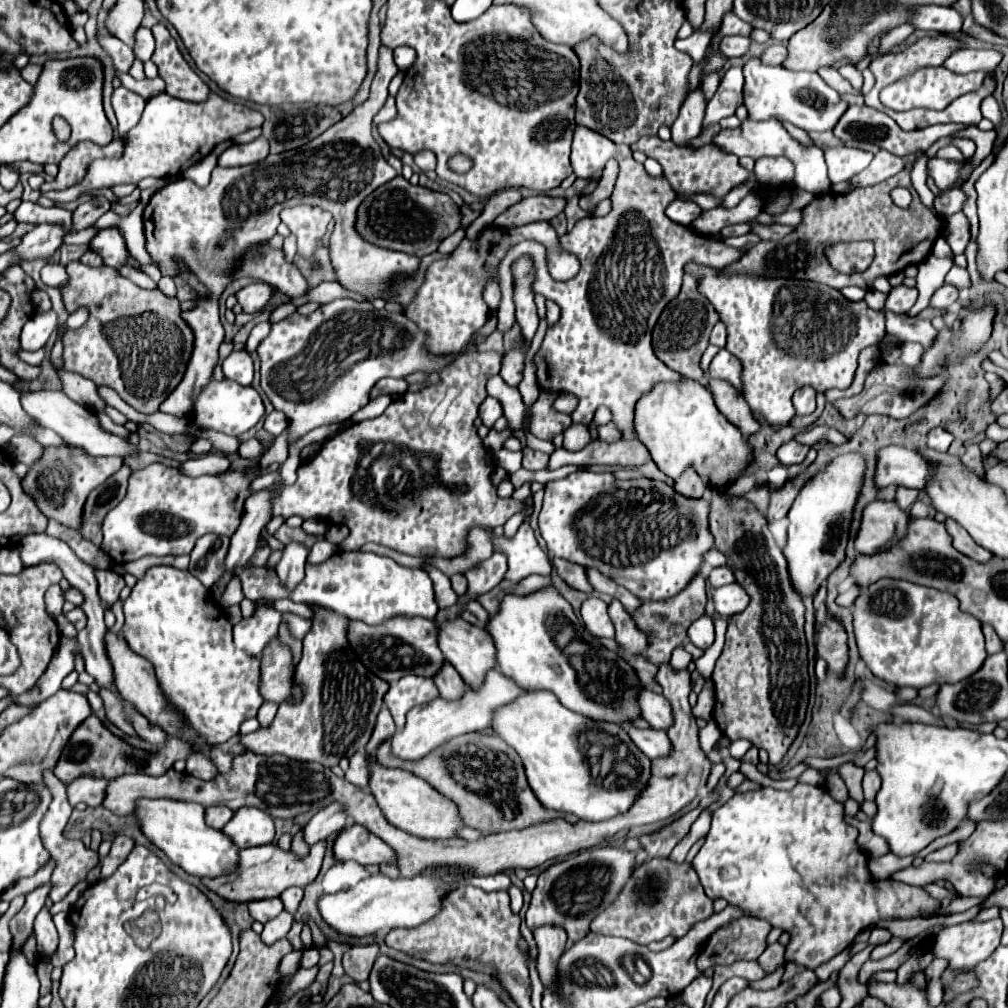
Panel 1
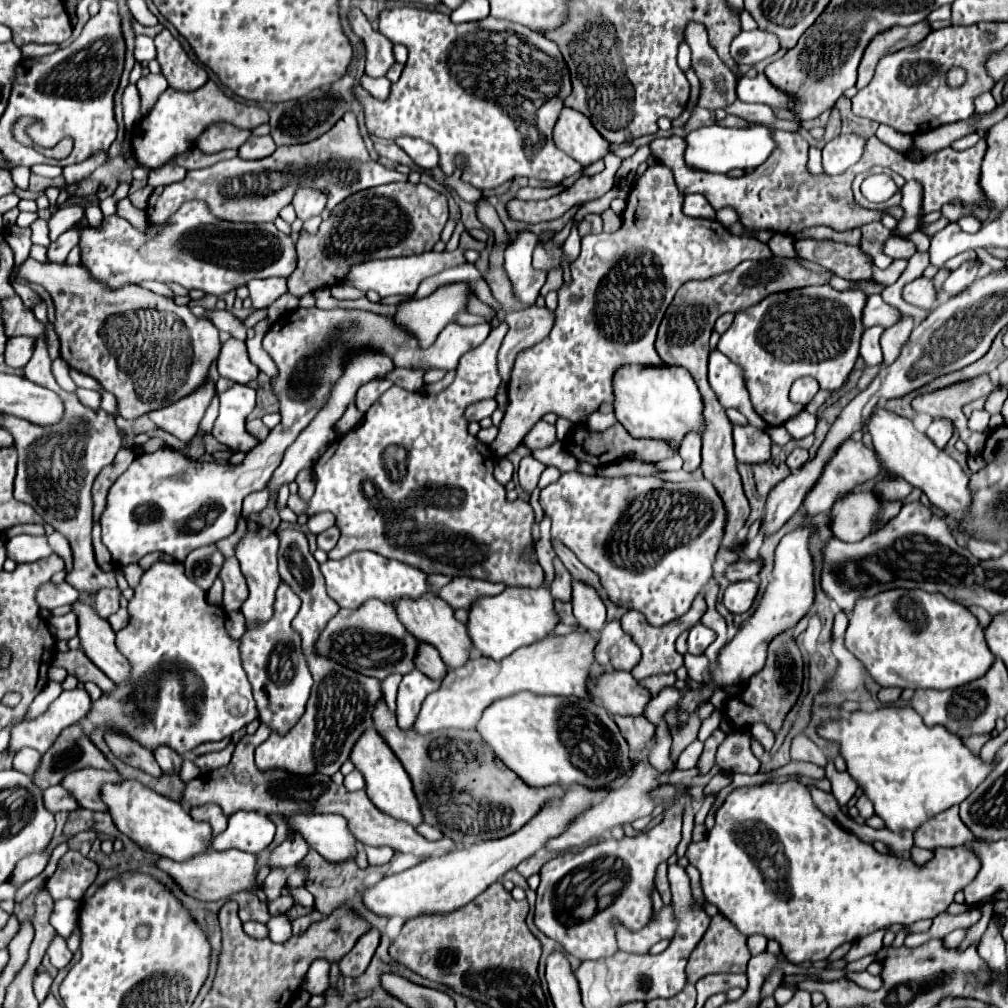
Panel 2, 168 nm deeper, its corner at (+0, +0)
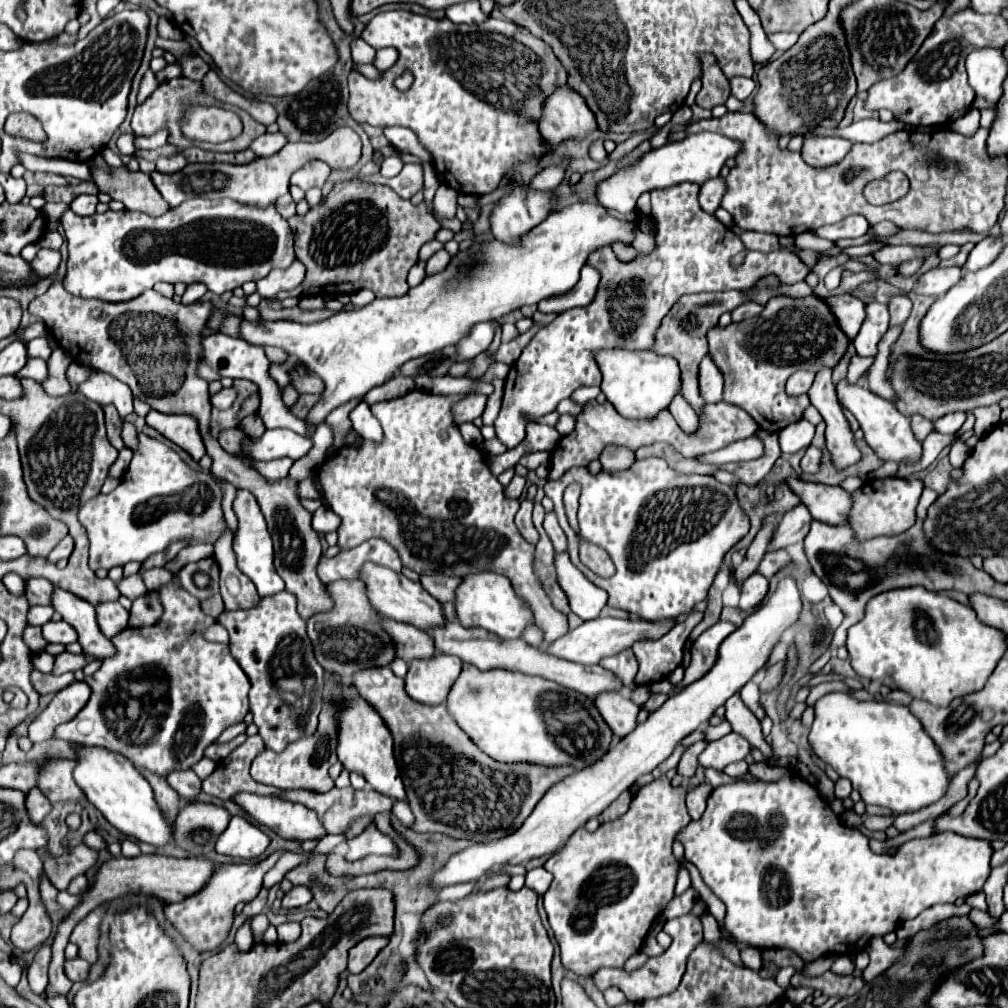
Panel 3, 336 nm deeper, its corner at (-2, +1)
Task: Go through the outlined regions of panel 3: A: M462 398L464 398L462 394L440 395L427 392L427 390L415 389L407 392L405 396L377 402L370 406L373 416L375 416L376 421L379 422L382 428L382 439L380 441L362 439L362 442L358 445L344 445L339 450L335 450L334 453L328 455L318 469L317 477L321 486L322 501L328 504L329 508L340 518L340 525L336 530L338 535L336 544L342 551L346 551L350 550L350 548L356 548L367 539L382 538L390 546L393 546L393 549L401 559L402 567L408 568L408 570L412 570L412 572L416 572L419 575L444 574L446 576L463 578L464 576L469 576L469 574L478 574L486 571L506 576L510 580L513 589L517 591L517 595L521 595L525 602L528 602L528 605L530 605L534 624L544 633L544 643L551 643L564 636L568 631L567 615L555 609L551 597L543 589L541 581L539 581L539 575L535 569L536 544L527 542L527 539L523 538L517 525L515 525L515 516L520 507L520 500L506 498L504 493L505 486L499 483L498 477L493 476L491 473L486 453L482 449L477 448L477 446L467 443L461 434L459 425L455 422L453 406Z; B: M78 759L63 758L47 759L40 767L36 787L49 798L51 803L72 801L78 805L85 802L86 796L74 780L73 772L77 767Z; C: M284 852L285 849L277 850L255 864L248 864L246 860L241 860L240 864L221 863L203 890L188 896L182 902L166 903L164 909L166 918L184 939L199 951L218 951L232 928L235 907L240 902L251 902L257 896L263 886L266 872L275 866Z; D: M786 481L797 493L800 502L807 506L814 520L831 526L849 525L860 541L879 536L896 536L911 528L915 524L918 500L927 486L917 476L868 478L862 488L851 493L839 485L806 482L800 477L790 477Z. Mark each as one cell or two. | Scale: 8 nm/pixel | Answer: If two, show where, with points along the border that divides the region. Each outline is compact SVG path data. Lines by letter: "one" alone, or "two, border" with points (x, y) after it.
A: one
B: one
C: one
D: two, border (854, 493), (848, 515), (848, 524)

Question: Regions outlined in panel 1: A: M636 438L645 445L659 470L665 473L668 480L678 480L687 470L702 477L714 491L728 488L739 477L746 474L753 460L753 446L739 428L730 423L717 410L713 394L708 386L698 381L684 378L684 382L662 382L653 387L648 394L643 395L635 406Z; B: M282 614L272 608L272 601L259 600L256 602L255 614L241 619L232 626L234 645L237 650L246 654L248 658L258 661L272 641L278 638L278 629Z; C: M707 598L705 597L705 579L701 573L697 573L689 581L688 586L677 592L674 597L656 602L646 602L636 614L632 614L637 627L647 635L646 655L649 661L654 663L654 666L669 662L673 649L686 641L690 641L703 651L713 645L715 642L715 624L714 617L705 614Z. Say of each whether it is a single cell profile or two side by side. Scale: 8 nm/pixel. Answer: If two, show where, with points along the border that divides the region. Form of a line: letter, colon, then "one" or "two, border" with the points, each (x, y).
A: one
B: one
C: two, border (704, 614), (699, 616), (688, 627), (686, 631), (687, 640)

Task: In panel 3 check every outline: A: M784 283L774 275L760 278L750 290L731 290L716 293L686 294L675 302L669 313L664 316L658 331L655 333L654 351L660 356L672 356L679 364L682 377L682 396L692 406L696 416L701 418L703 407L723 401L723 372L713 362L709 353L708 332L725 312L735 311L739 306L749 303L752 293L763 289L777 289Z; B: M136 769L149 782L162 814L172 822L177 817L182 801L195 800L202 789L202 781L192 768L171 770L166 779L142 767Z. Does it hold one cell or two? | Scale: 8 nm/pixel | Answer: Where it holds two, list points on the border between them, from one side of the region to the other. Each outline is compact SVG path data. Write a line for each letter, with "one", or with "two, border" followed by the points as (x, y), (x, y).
A: two, border (707, 355), (698, 364), (699, 392), (706, 404)
B: two, border (166, 779), (174, 790), (181, 801)

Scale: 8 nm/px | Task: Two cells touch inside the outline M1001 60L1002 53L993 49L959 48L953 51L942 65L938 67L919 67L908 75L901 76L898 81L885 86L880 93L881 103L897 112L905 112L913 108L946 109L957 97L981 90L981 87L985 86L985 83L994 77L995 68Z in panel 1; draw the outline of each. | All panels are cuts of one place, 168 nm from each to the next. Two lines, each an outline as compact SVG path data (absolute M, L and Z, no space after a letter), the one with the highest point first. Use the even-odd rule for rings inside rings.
M959 48L945 59L942 66L952 71L952 74L966 74L975 70L990 70L994 72L1001 60L1002 53L993 49L975 50Z
M942 65L938 67L919 67L908 75L901 76L898 81L890 83L881 90L880 100L885 107L897 112L909 111L913 108L942 110L957 97L981 90L985 83L994 77L990 70L973 71L966 74L952 74L952 71L945 69Z

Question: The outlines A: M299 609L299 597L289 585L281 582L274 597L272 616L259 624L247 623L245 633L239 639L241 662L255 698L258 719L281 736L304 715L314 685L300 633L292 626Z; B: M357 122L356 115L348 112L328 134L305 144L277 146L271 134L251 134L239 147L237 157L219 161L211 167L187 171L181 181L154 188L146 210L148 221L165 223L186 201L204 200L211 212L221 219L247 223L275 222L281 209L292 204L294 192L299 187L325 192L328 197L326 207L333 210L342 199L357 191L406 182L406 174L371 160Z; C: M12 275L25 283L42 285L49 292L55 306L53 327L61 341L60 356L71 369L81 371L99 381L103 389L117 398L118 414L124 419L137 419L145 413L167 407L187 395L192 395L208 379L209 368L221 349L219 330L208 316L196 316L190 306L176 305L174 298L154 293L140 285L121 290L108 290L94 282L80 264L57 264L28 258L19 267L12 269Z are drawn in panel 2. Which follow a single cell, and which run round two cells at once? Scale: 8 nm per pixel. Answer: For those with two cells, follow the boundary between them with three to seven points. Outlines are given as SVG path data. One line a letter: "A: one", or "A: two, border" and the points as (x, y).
A: one
B: two, border (278, 146), (273, 152), (262, 158), (246, 159), (238, 156)
C: one

